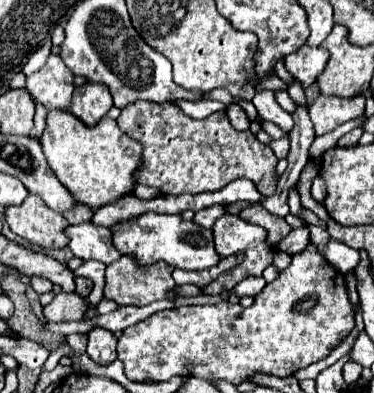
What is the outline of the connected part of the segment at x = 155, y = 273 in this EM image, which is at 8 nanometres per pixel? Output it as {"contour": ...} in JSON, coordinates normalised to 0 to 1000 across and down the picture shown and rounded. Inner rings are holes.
{"contour":[[[324,651],[313,667],[286,677],[281,692],[281,758],[313,768],[318,779],[388,779],[414,763],[441,763],[441,758],[468,758],[457,743],[468,733],[468,712],[460,707],[463,677],[447,677],[441,667],[414,667],[404,677],[366,677],[356,656]]]}

